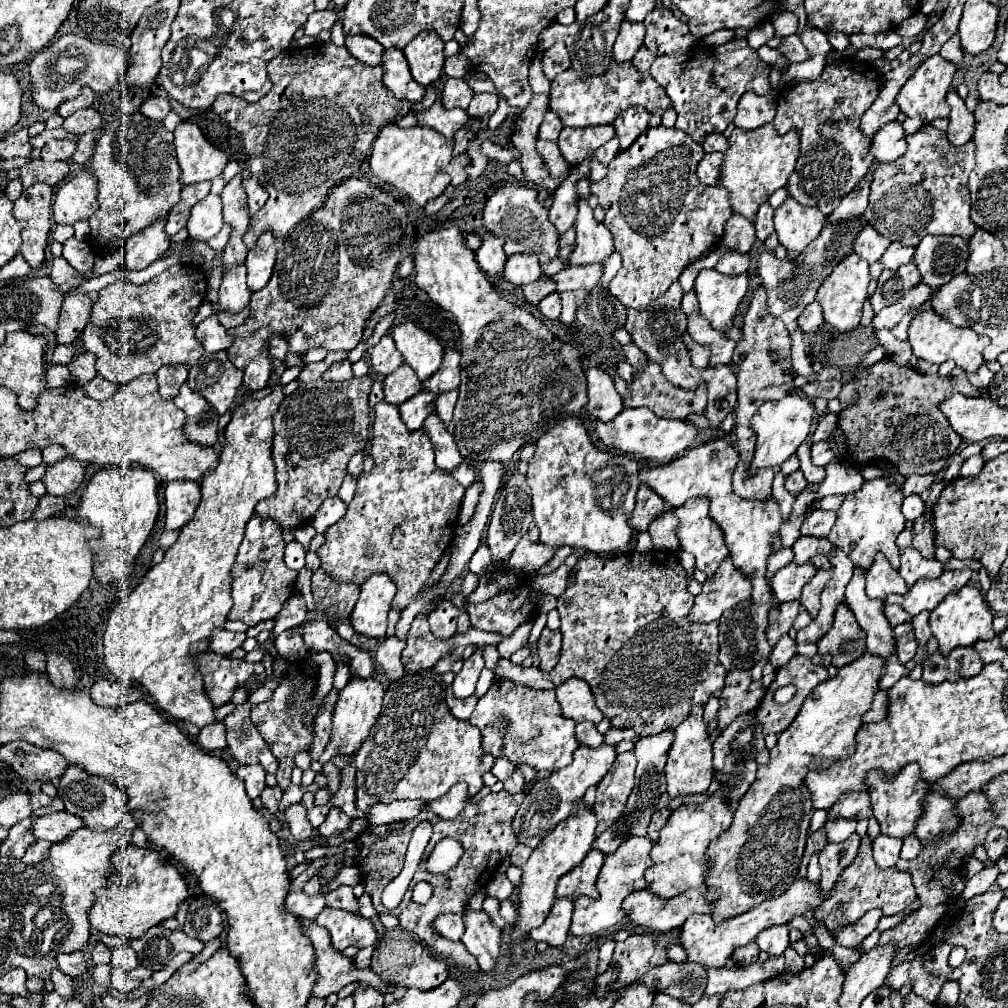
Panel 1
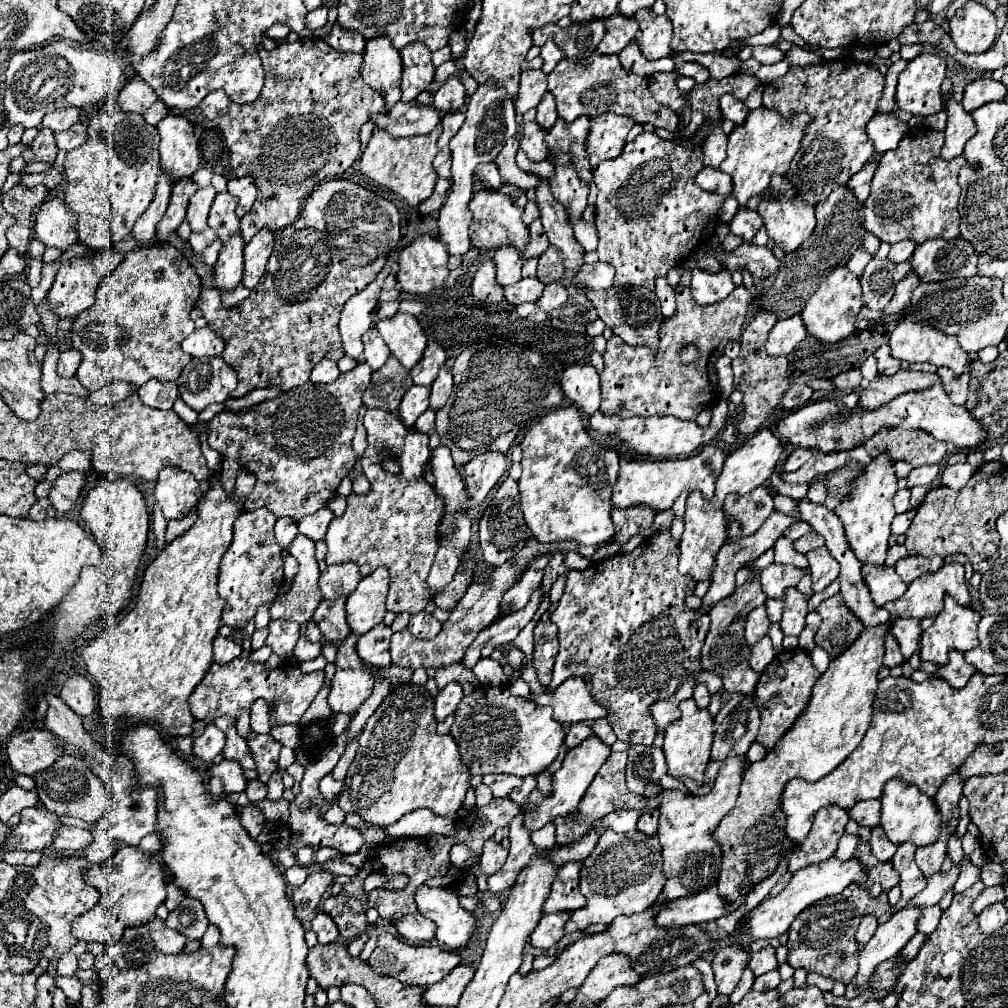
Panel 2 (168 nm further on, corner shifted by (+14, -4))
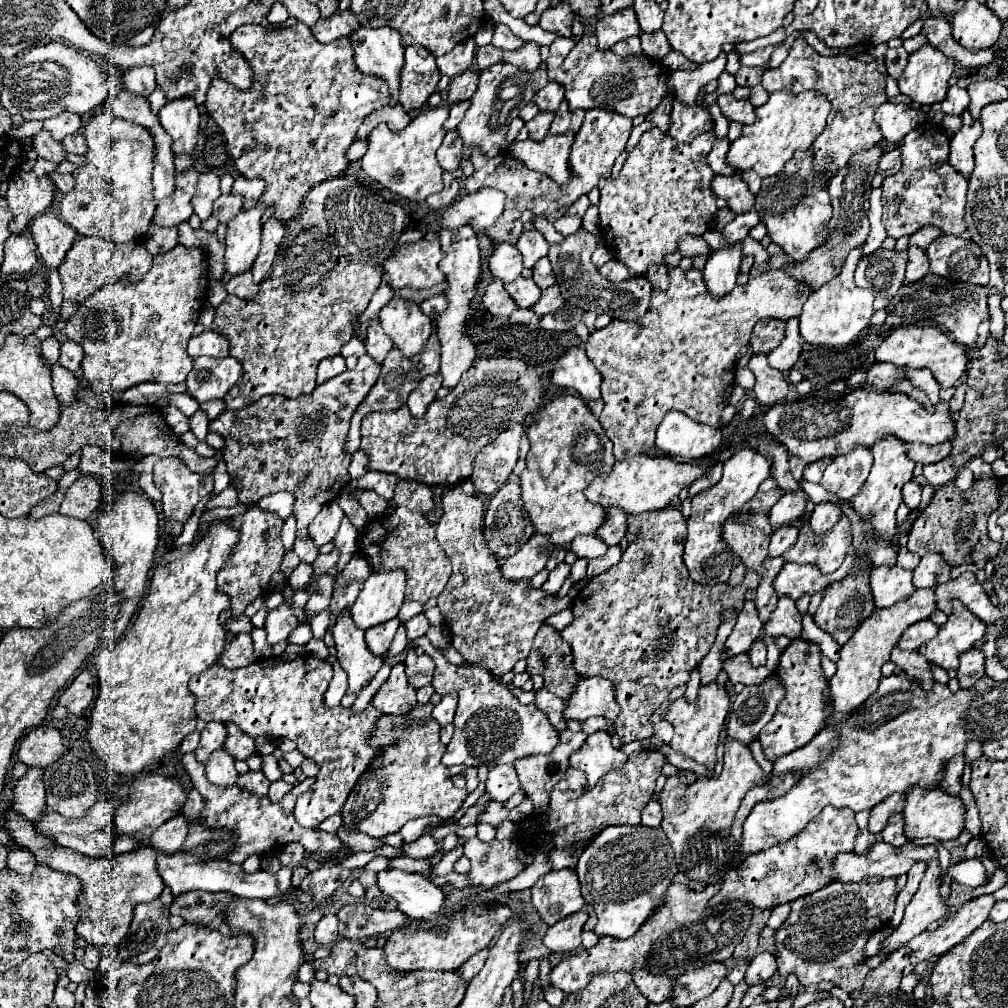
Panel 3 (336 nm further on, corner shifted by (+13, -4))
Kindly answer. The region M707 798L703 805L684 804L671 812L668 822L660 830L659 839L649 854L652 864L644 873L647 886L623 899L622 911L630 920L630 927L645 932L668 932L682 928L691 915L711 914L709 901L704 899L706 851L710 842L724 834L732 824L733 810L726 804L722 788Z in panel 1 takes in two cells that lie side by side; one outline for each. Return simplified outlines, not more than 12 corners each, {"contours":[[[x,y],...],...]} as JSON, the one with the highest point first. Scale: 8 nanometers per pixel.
{"contours":[[[719,788],[671,812],[646,890],[672,899],[703,886],[707,847],[732,824]],[[705,886],[672,899],[646,890],[622,903],[630,927],[645,932],[682,928],[711,914]]]}

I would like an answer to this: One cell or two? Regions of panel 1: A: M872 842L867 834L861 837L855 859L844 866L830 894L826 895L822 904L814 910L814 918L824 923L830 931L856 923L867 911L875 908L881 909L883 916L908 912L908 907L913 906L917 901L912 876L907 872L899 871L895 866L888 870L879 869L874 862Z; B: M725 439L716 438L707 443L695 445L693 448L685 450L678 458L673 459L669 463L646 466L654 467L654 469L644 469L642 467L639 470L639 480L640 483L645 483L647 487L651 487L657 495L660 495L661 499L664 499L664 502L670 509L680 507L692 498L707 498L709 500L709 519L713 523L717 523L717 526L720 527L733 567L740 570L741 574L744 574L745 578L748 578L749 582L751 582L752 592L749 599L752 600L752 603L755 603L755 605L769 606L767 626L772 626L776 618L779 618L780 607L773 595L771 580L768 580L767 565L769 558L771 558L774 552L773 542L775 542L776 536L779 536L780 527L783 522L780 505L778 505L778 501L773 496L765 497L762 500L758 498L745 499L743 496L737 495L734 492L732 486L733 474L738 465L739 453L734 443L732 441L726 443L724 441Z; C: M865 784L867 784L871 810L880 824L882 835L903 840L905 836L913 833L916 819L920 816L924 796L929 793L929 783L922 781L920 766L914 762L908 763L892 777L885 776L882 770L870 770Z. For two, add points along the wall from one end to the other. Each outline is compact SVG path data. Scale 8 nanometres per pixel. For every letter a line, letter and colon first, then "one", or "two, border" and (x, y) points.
A: one
B: one
C: one

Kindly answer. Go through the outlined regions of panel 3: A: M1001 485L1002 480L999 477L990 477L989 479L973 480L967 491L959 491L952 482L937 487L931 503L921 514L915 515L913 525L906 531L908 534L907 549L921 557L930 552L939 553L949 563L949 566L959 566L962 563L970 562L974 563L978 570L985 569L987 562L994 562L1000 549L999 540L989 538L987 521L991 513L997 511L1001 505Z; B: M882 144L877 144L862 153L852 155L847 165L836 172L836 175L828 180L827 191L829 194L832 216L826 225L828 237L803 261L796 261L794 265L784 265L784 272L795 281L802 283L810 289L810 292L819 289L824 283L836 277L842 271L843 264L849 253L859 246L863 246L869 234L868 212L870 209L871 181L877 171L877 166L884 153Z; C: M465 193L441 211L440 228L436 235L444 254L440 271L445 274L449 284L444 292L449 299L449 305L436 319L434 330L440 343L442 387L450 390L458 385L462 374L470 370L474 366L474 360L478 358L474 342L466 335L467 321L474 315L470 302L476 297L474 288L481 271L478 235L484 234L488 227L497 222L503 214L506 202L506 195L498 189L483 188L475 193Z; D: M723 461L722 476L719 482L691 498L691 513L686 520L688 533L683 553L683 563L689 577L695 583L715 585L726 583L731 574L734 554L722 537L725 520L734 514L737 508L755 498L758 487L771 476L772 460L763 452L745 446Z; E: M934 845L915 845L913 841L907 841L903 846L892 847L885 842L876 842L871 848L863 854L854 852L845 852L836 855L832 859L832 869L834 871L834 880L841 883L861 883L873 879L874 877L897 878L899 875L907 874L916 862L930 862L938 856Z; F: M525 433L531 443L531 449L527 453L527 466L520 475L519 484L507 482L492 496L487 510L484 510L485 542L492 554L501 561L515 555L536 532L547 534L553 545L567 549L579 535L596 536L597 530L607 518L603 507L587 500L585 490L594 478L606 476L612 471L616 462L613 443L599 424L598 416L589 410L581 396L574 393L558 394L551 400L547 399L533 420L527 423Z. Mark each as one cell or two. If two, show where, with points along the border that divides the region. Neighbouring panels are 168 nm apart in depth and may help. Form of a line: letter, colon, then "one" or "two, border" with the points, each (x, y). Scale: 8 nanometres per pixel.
A: one
B: one
C: two, border (440, 228), (453, 229), (467, 224), (477, 235)
D: one
E: one
F: two, border (519, 483), (523, 507), (536, 531)

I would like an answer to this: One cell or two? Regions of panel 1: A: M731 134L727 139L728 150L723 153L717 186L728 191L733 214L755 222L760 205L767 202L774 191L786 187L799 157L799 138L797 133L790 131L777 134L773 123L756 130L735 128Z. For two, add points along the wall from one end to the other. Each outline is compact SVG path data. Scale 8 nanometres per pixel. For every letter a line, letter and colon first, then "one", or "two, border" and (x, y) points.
A: one

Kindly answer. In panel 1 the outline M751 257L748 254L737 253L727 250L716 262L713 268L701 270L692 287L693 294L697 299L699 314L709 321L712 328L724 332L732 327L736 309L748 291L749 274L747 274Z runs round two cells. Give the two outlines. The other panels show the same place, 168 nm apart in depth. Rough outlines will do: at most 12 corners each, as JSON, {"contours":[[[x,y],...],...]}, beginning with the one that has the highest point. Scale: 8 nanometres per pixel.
{"contours":[[[727,250],[713,269],[721,275],[748,272],[751,257]],[[701,270],[692,287],[712,328],[732,327],[749,274]]]}

